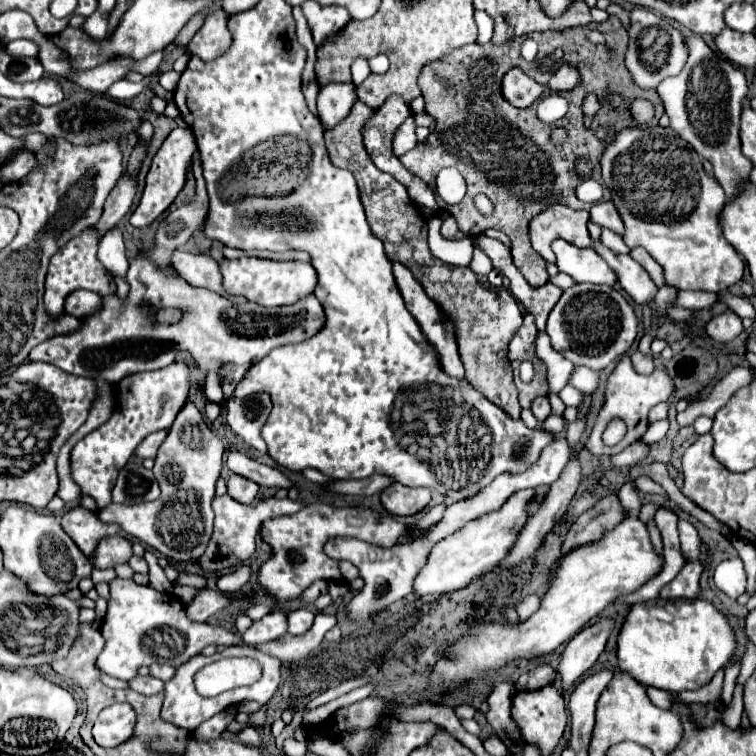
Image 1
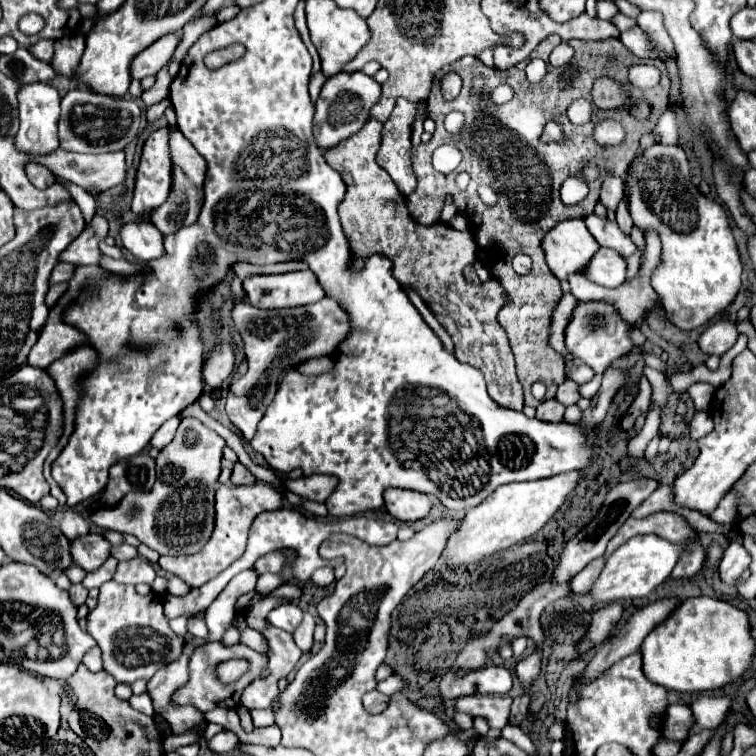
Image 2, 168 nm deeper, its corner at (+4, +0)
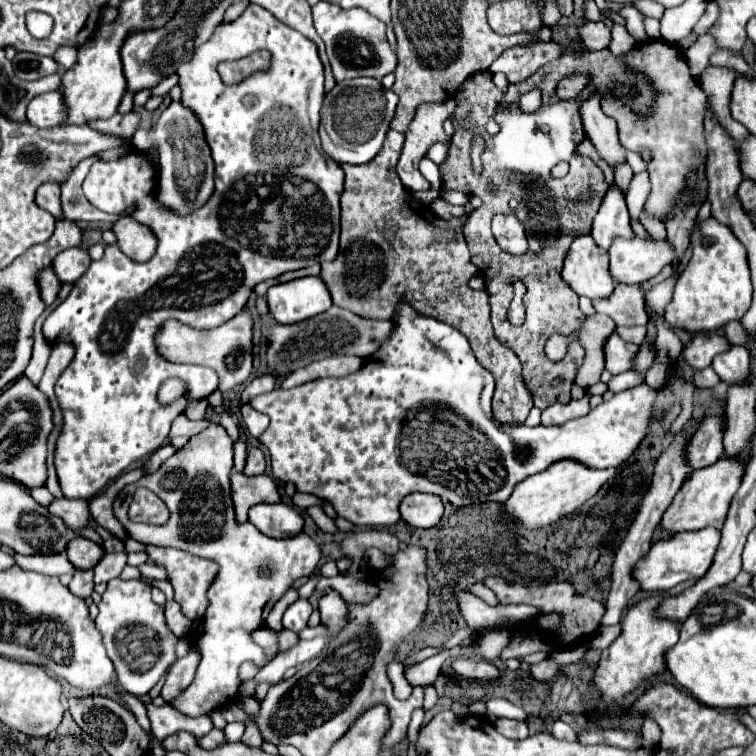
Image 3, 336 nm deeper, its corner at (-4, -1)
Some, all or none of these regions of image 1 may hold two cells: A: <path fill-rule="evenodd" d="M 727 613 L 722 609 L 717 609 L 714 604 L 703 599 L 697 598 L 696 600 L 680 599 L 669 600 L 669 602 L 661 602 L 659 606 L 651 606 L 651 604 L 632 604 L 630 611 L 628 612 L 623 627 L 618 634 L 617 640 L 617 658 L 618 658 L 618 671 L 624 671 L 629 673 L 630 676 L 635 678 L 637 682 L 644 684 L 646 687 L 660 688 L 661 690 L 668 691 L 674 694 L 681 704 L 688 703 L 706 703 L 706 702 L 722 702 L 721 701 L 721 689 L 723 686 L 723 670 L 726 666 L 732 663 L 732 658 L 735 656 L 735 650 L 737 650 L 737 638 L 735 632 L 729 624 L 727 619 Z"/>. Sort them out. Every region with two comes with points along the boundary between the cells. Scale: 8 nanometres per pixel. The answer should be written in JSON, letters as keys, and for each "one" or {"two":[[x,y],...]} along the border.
{"A":{"two":[[723,669],[719,669],[699,689],[673,693]]}}

